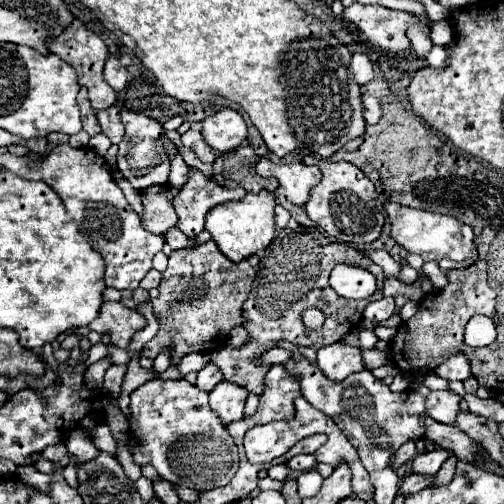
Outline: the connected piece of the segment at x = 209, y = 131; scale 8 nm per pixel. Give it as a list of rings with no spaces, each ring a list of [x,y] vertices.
[[[224,108],[202,122],[202,136],[216,152],[232,152],[246,142],[248,130],[244,118],[236,110]]]

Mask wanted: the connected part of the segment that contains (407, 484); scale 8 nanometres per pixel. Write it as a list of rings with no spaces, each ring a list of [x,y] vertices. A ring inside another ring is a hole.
[[[412,472],[410,476],[404,478],[404,482],[400,486],[400,492],[404,492],[408,496],[408,494],[414,494],[418,490],[424,490],[426,486],[432,486],[432,478],[434,476],[424,476],[424,474],[414,474]]]

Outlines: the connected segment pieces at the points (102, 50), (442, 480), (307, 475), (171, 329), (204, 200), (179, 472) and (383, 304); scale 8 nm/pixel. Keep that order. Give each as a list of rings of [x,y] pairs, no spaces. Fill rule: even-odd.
[[[74,22],[70,24],[62,34],[60,38],[56,40],[50,40],[48,42],[48,48],[52,54],[60,56],[66,64],[70,64],[74,70],[76,70],[76,76],[78,76],[78,84],[80,86],[86,86],[88,88],[88,94],[90,94],[90,102],[92,102],[92,108],[94,110],[106,110],[110,106],[114,106],[118,102],[118,94],[106,84],[104,76],[102,76],[102,70],[104,70],[104,62],[108,58],[108,48],[106,44],[102,42],[102,38],[98,34],[94,34],[92,30],[88,30],[82,22]]]
[[[450,456],[444,464],[442,464],[442,468],[440,468],[440,472],[436,474],[436,484],[434,486],[442,486],[442,484],[446,484],[448,480],[452,480],[452,476],[454,476],[454,468],[456,468],[456,456]]]
[[[308,470],[298,476],[298,494],[302,498],[314,496],[320,490],[320,486],[322,486],[322,476],[316,470]]]
[[[210,240],[206,244],[174,250],[170,264],[158,286],[160,296],[152,300],[160,330],[142,348],[142,356],[154,360],[162,350],[170,348],[172,364],[178,364],[192,352],[214,352],[228,344],[230,330],[242,324],[242,304],[246,302],[256,270],[248,260],[230,262]]]
[[[190,170],[190,180],[182,186],[178,196],[174,198],[174,210],[178,214],[176,228],[186,236],[194,238],[204,230],[204,218],[210,208],[228,200],[242,200],[248,192],[244,188],[222,188],[214,180],[206,178],[198,170]]]
[[[150,380],[136,388],[130,396],[130,446],[134,448],[134,462],[138,466],[154,466],[158,476],[176,484],[194,488],[198,492],[212,490],[218,486],[226,486],[232,476],[238,470],[240,456],[234,440],[226,432],[226,428],[216,420],[216,414],[212,412],[208,404],[208,392],[192,386],[188,380]]]
[[[382,298],[376,302],[370,302],[364,310],[364,318],[366,320],[374,320],[374,322],[382,322],[388,320],[394,314],[394,298]]]

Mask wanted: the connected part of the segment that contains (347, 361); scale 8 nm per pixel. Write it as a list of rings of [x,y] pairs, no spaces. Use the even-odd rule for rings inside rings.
[[[336,342],[336,344],[320,348],[316,354],[318,354],[318,368],[332,382],[342,382],[350,374],[364,370],[362,354],[354,346]]]

